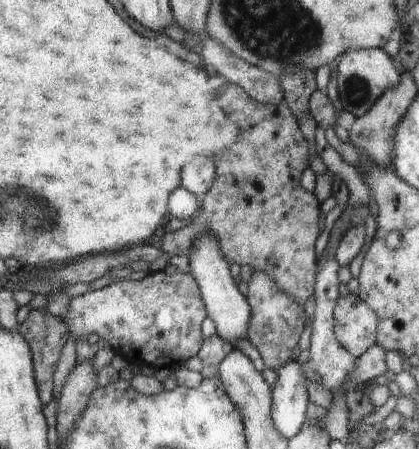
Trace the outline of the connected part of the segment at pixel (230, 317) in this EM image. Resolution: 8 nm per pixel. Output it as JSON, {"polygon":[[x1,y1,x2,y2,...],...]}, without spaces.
{"polygon":[[211,229,200,231,200,239,193,243,192,253,188,258,189,273,196,279,203,292,203,299,208,306,209,317,215,323,216,333,224,342,227,341,229,346,237,347,239,341,248,339,249,326,252,323,252,307,239,293,233,277,229,275,229,265,225,263,225,255]]}

